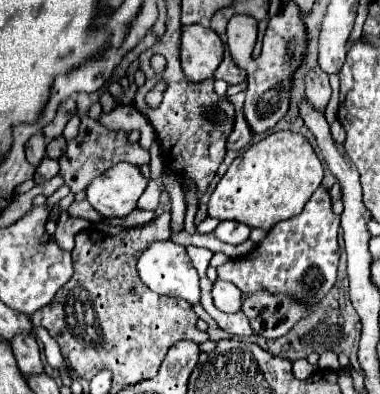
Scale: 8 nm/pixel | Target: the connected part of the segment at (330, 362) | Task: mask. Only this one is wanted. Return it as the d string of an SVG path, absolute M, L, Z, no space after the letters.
M330 350L322 353L318 360L318 367L321 370L340 370L340 363L338 361L338 355Z

